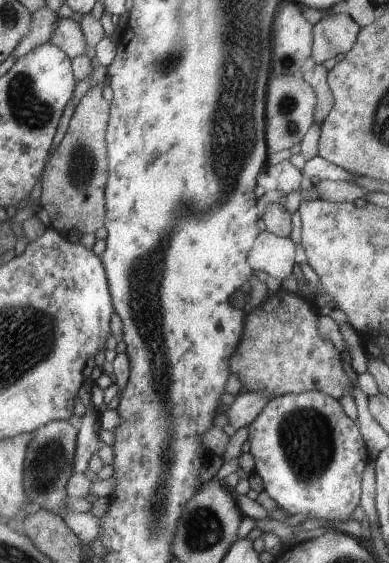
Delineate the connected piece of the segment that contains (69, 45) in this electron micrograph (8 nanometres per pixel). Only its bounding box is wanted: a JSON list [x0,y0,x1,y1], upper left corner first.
[50,17,87,59]

